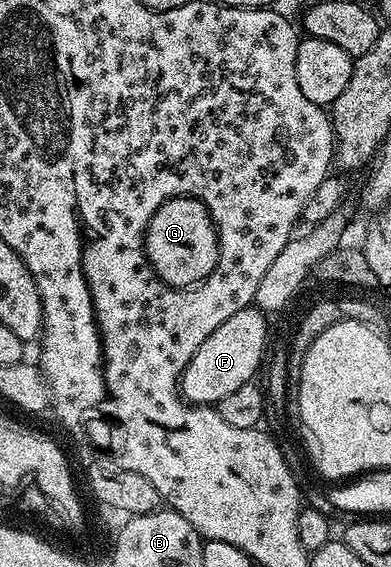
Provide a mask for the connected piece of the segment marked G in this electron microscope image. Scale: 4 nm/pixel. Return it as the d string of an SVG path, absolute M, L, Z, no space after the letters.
M184 195L160 205L144 232L144 255L153 275L168 286L187 289L207 279L217 266L220 247L216 227L204 203Z

